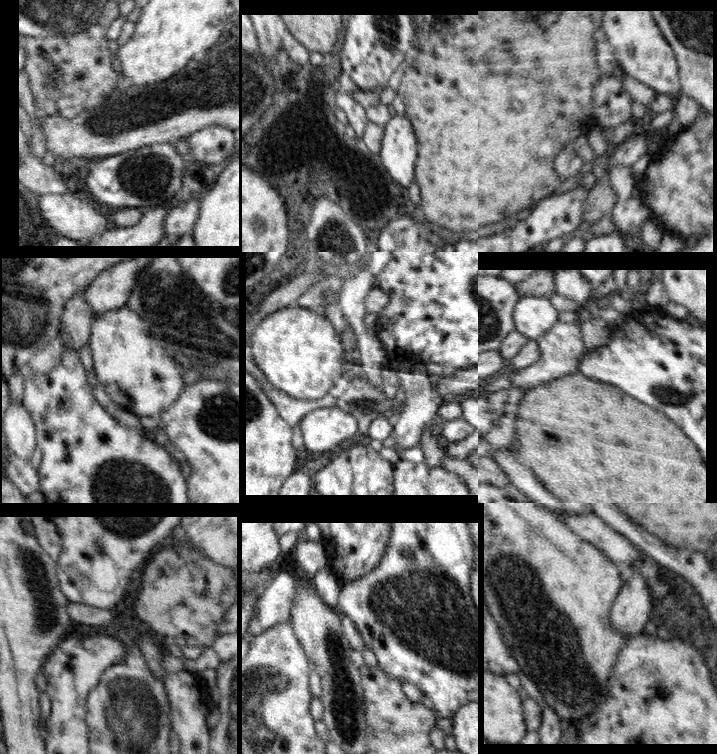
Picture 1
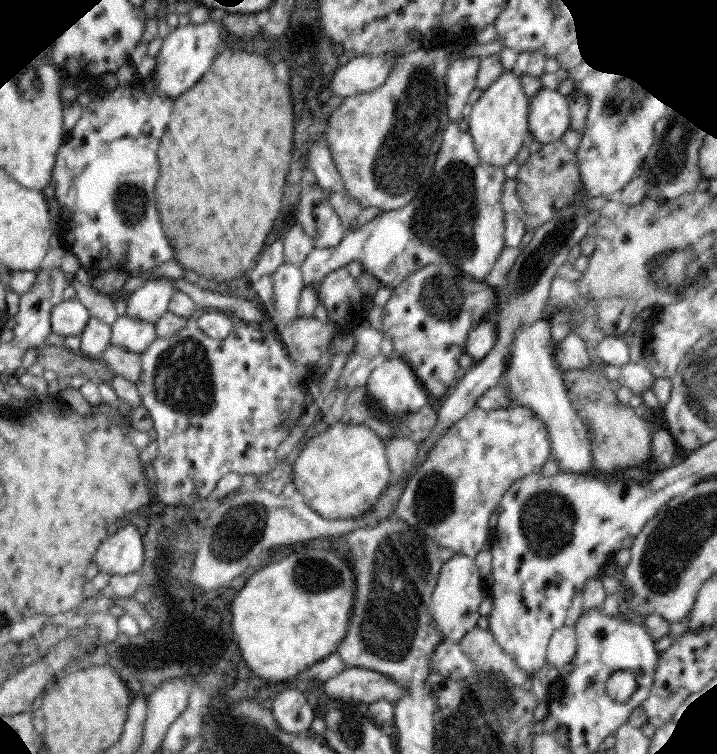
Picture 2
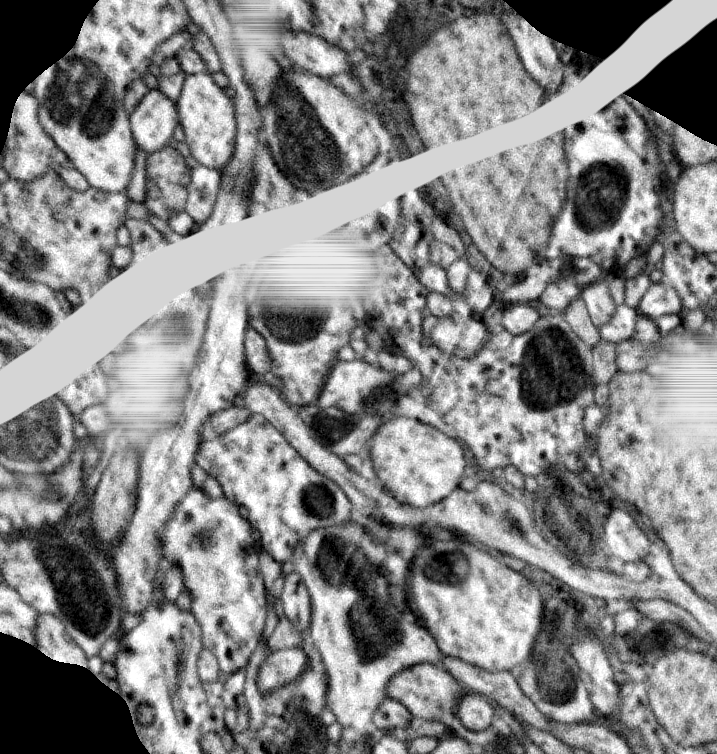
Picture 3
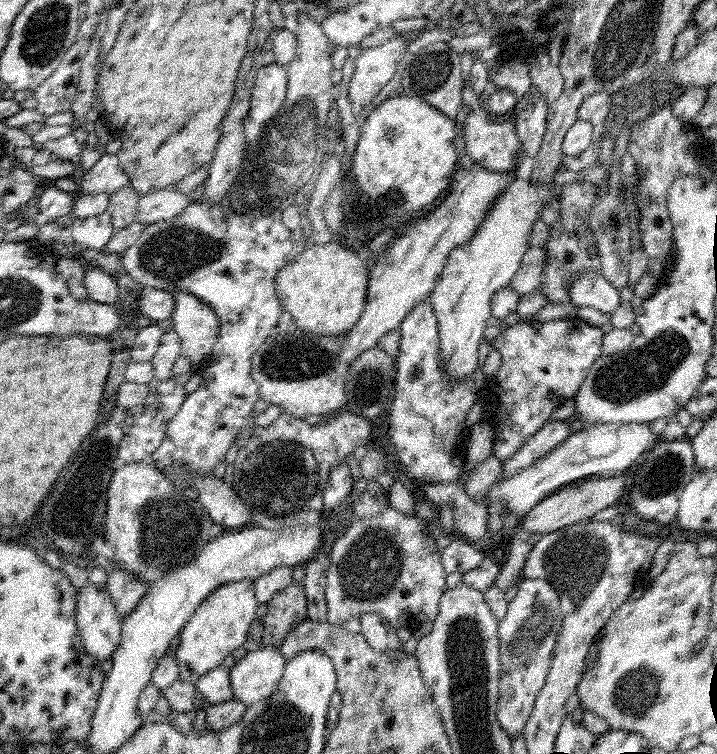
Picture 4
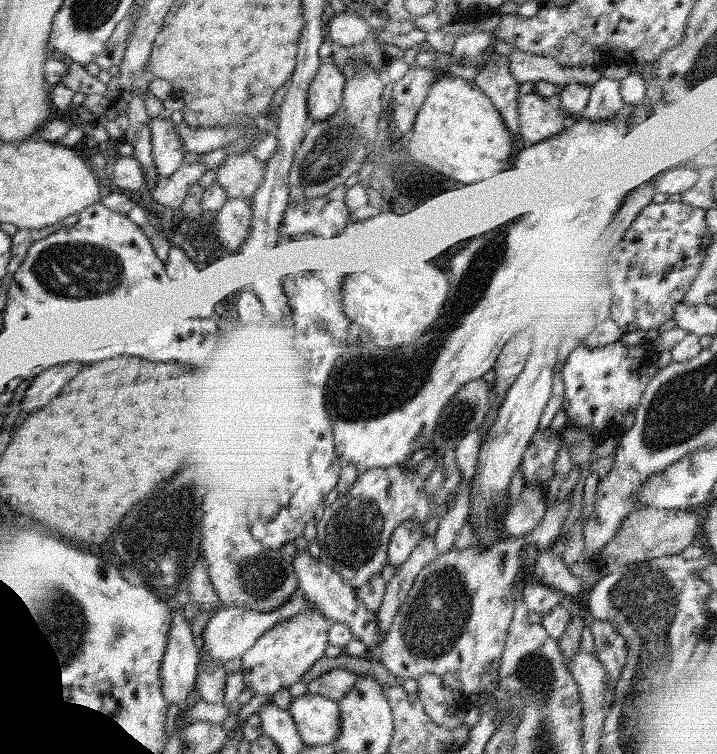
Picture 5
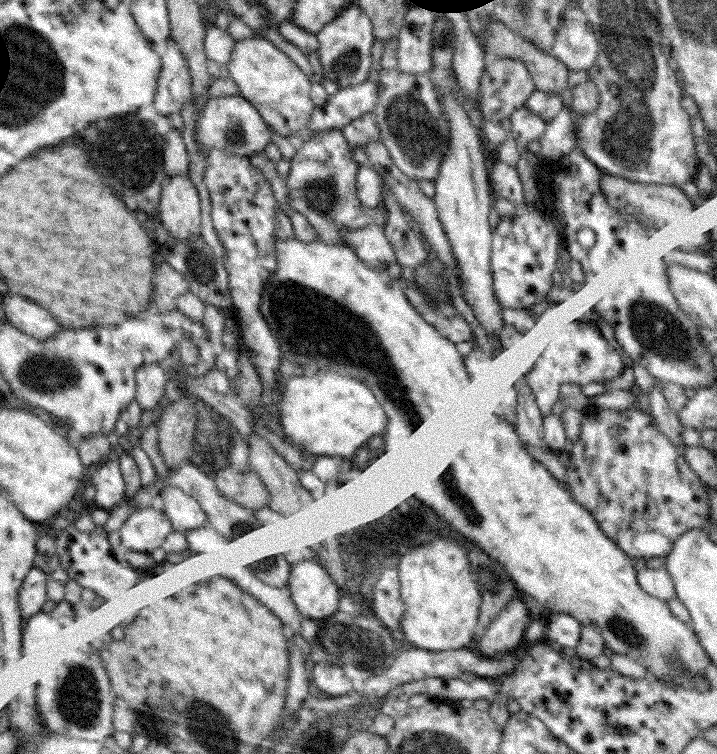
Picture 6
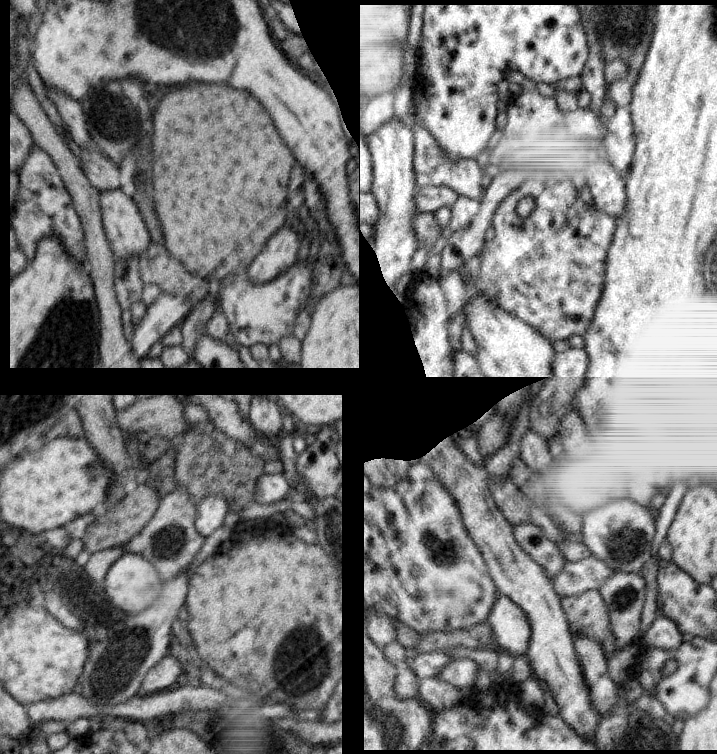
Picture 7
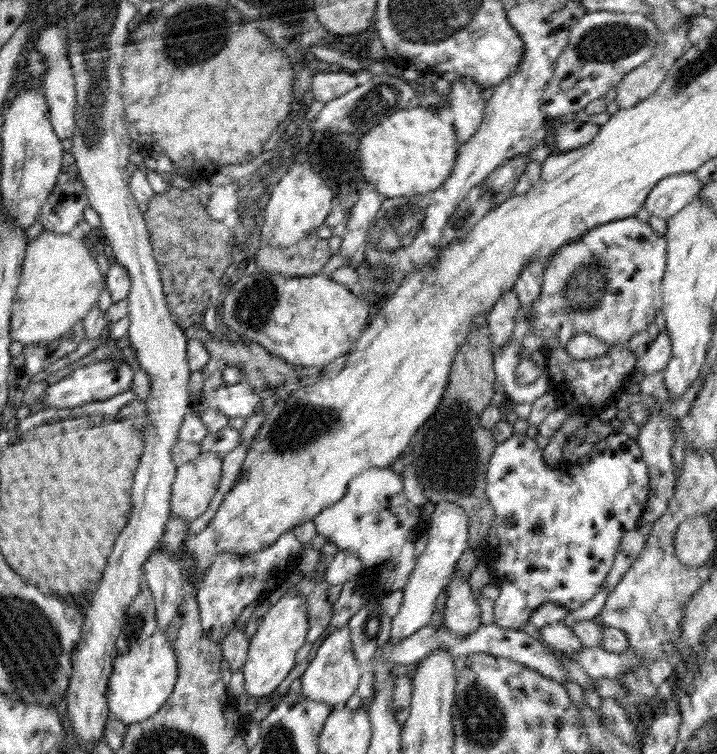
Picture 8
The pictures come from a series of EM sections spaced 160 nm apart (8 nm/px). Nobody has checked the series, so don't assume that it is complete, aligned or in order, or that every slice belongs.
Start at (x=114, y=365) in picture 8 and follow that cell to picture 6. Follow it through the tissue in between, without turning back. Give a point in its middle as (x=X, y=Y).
(x=26, y=314)

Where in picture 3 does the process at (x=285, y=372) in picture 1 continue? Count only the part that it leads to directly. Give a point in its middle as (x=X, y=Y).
(x=418, y=464)

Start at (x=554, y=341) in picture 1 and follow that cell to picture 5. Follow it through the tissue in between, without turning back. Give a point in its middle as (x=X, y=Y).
(x=170, y=191)

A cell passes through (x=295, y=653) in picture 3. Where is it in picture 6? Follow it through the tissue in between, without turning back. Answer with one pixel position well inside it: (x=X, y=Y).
(x=706, y=409)

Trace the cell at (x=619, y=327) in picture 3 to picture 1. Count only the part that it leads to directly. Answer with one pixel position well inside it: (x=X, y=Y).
(x=533, y=316)

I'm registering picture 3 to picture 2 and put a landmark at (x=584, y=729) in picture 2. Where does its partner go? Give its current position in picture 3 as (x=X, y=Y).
(x=184, y=750)

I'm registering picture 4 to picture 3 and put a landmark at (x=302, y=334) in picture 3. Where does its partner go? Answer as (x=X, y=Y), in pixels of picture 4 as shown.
(x=300, y=450)

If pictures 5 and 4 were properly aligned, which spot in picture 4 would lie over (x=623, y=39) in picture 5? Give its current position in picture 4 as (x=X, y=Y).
(x=545, y=36)

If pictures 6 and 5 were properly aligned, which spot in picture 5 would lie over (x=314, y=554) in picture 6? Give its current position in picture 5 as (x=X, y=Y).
(x=325, y=143)

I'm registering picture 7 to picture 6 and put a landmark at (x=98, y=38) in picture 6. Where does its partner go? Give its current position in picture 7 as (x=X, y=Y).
(x=90, y=11)

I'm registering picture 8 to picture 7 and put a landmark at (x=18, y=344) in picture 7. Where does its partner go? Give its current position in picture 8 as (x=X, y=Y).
(x=345, y=451)

